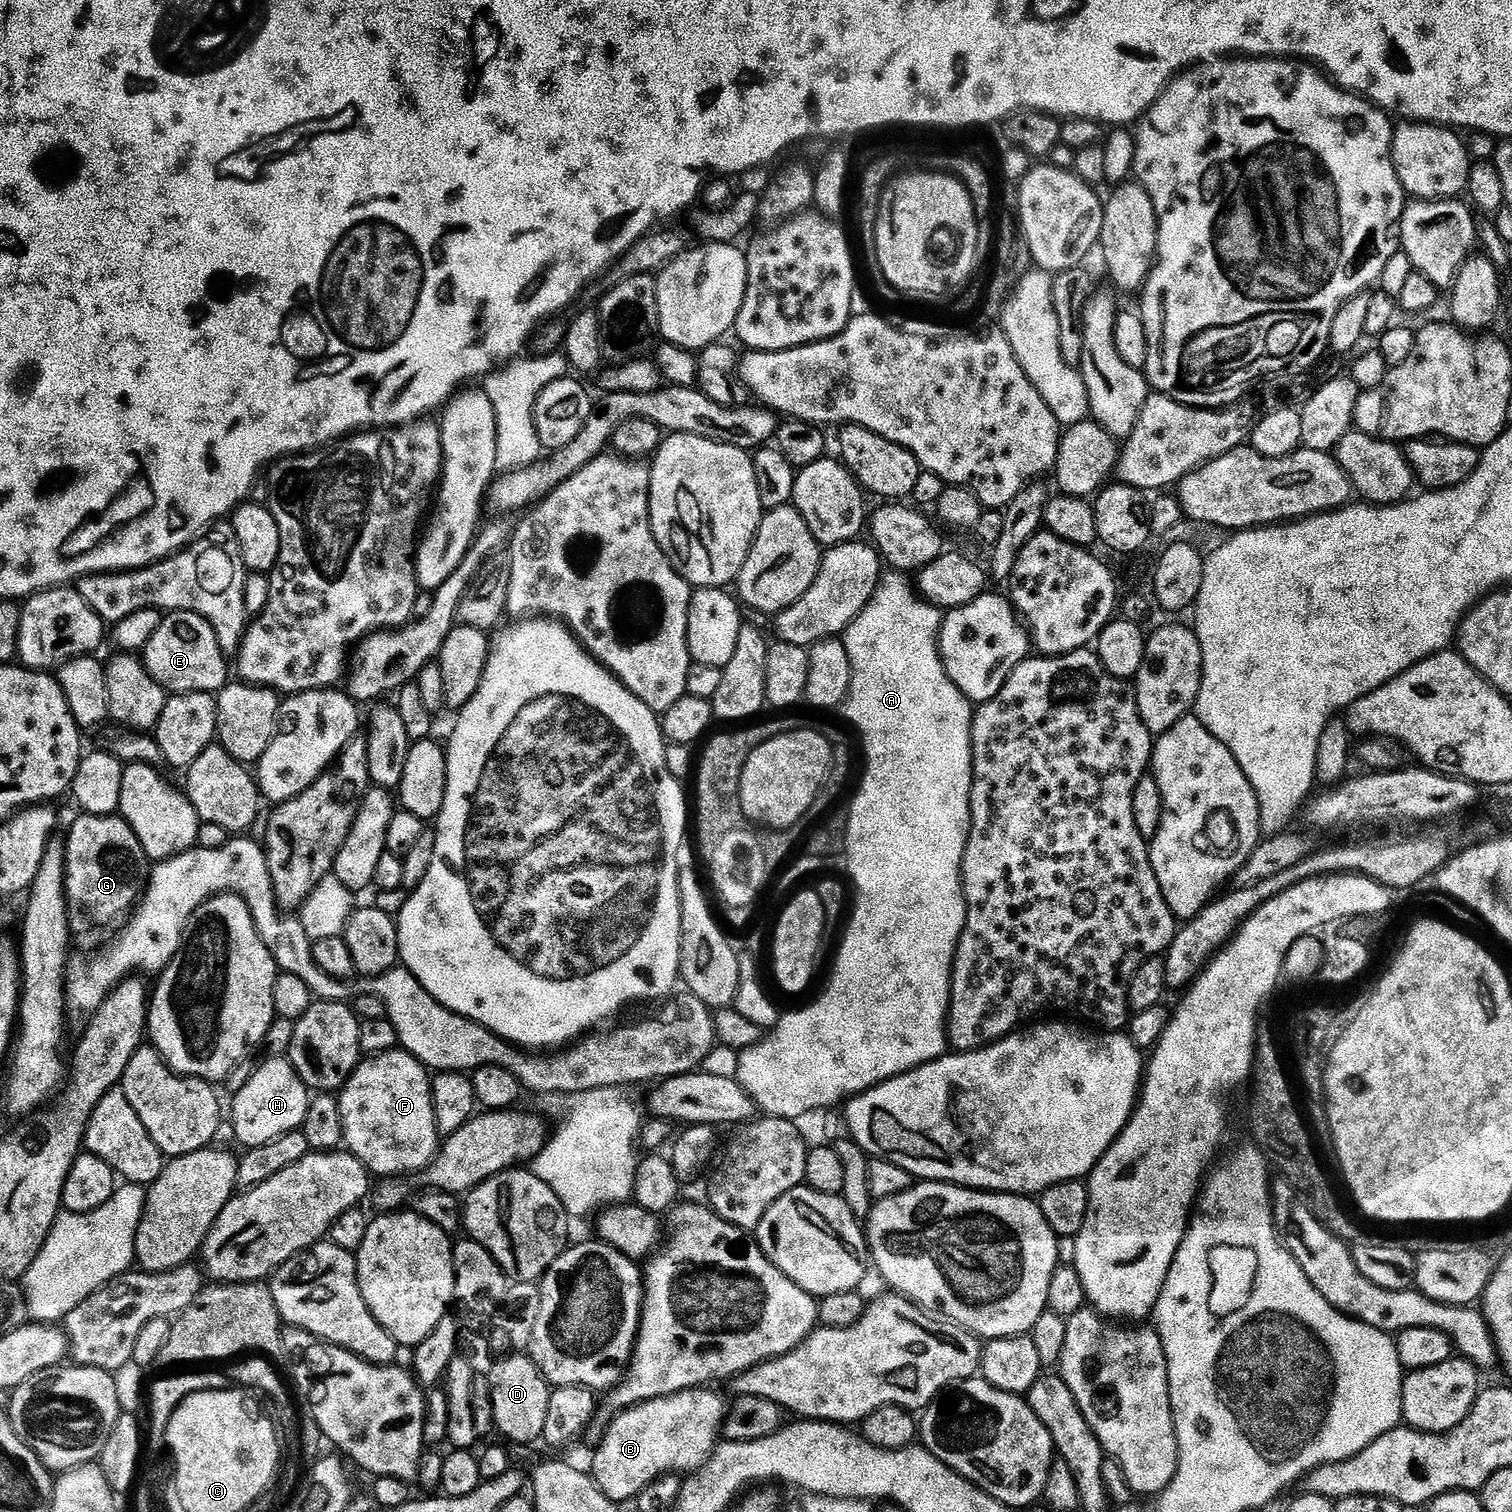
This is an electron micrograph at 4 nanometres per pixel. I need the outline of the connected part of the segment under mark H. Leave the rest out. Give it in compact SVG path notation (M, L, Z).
M272 1058L265 1064L255 1065L251 1078L232 1097L232 1132L236 1140L244 1144L245 1149L257 1148L277 1140L282 1134L303 1129L306 1110L310 1099L310 1090L302 1082L302 1078L294 1070L287 1058Z

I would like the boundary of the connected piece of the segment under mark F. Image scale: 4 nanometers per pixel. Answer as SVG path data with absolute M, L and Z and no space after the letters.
M403 1050L377 1052L361 1059L338 1093L344 1144L380 1178L400 1178L403 1172L423 1173L442 1147L432 1105L429 1069Z

